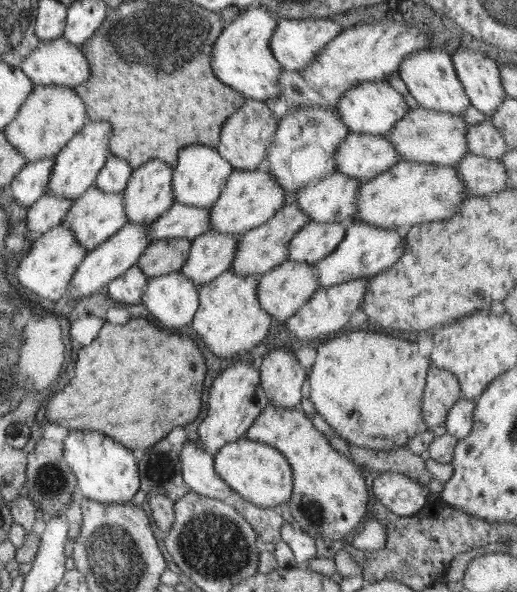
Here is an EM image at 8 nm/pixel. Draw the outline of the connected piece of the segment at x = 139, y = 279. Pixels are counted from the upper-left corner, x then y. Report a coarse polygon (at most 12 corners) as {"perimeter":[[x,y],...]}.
{"perimeter":[[137,265],[109,282],[116,305],[139,304],[148,276]]}

